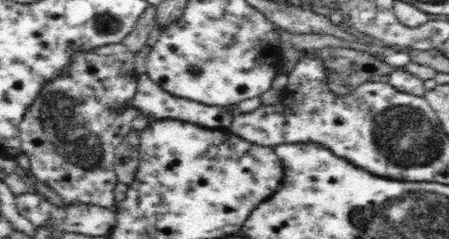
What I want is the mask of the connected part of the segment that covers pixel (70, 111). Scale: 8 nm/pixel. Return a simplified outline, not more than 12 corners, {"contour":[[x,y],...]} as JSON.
{"contour":[[122,43],[72,49],[19,124],[37,181],[112,208],[140,115]]}

